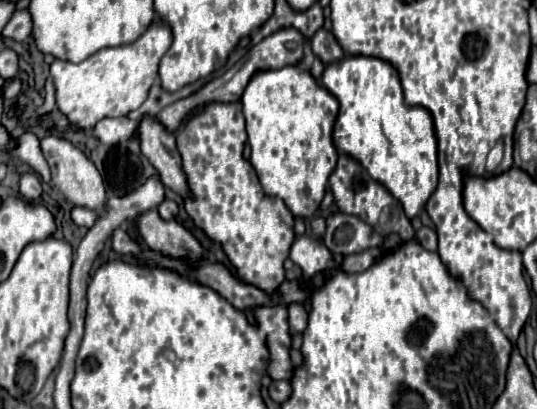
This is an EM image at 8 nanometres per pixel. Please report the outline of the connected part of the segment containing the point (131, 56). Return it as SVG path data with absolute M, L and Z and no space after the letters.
M154 20L148 30L132 44L104 48L84 62L66 62L54 60L50 66L50 74L56 86L56 106L58 110L68 116L70 122L76 126L90 130L94 122L100 118L116 118L126 116L130 110L136 110L148 96L156 76L158 64L166 50L172 44L172 30L166 22Z

